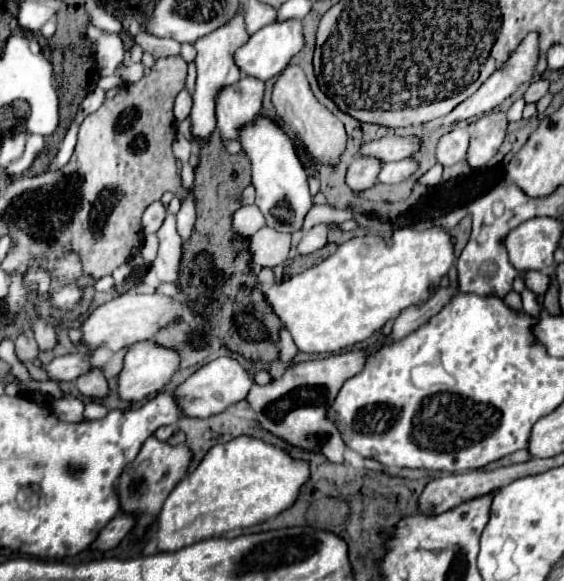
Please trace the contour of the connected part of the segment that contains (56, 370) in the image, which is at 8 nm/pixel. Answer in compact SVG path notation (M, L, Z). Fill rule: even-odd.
M77 352L77 354L65 354L65 356L51 360L49 364L43 366L43 370L49 380L63 382L63 380L75 380L77 376L87 372L89 366L91 364L87 362L87 358Z

